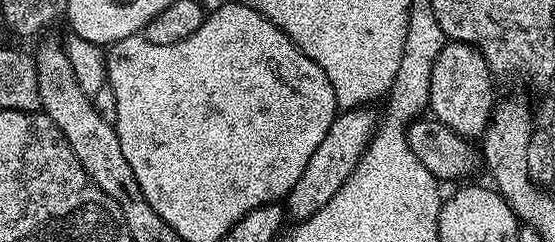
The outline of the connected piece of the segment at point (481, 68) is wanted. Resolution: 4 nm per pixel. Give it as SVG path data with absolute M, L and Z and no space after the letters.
M450 40L434 59L429 111L435 120L450 127L456 134L465 138L481 137L496 103L493 82L488 62L475 45L465 44L463 40Z

